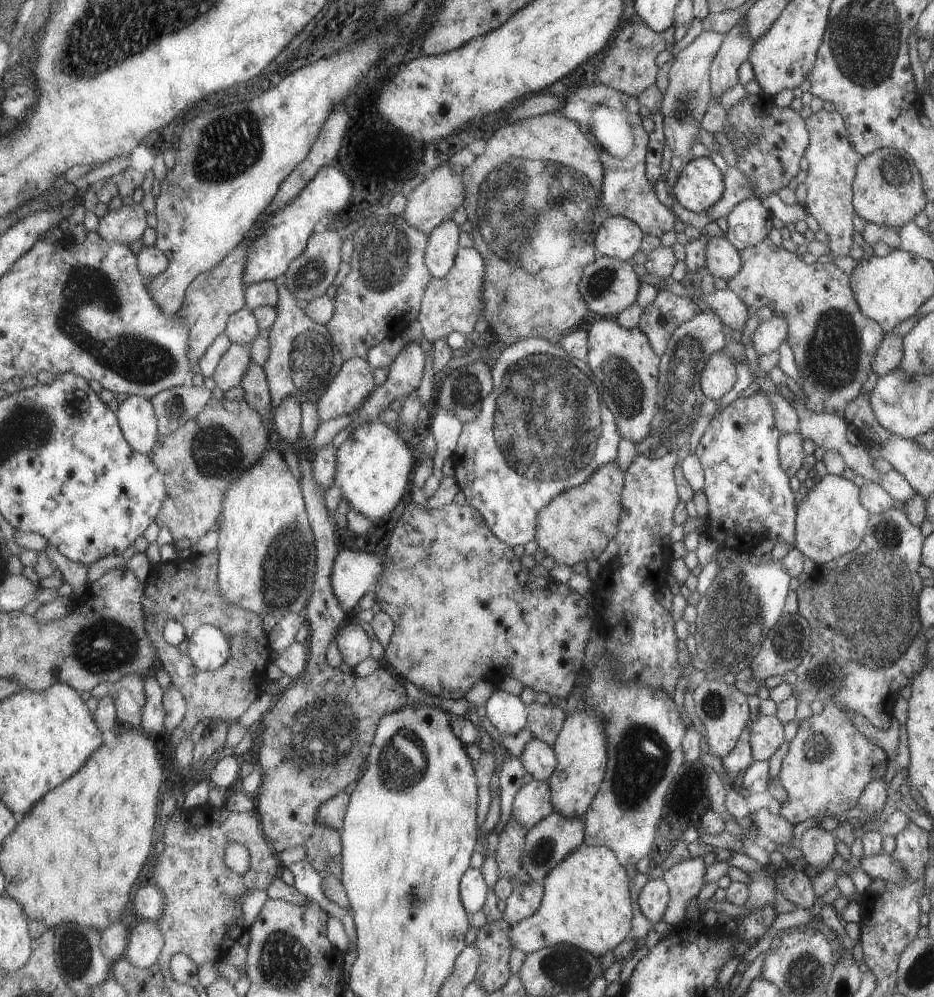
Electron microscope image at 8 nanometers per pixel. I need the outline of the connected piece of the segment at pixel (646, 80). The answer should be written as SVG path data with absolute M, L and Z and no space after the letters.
M643 21L626 22L613 38L608 53L597 65L597 79L623 94L636 97L642 90L648 88L649 84L655 82L655 56L662 50L671 50L673 42L673 25L661 32L654 31Z

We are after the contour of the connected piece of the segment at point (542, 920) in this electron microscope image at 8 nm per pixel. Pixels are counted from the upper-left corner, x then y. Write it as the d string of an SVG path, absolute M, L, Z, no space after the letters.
M583 843L542 882L545 894L540 909L511 927L514 948L528 955L553 945L573 945L601 957L626 940L633 912L629 880L612 848Z

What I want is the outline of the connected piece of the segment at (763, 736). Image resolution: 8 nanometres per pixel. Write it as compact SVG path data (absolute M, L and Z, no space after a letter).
M758 715L748 725L750 728L750 753L752 760L767 761L769 756L779 748L783 742L783 726L781 721L774 715Z

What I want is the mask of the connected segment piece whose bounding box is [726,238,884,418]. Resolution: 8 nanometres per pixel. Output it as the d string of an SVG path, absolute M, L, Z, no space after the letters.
M768 238L739 253L742 266L737 274L726 280L726 288L734 292L749 309L767 300L774 302L772 311L775 315L782 315L786 322L784 339L792 350L794 364L800 372L796 382L802 390L804 407L812 413L829 413L843 418L846 406L859 394L857 390L872 372L869 370L872 356L880 346L881 338L884 338L880 324L865 318L852 293L849 275L839 270L833 262L820 264L815 261L807 266L801 262L801 257L785 251L781 246L774 246Z

